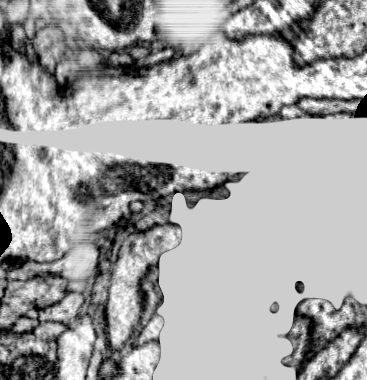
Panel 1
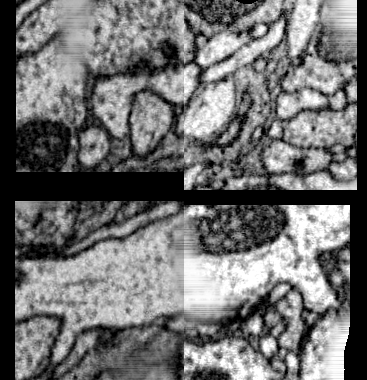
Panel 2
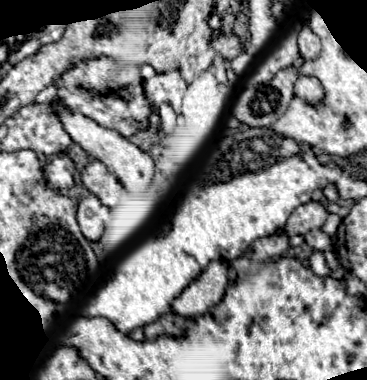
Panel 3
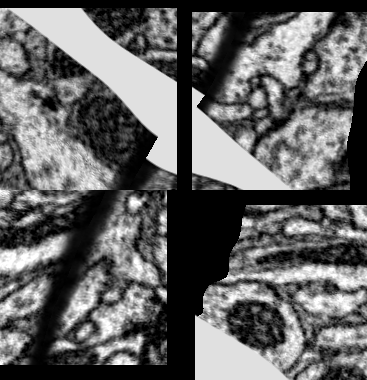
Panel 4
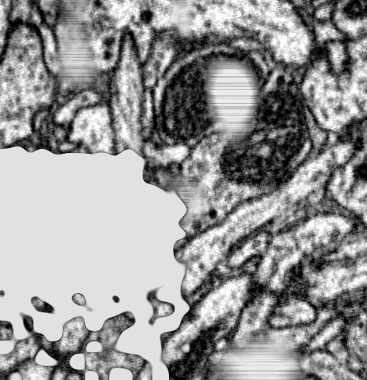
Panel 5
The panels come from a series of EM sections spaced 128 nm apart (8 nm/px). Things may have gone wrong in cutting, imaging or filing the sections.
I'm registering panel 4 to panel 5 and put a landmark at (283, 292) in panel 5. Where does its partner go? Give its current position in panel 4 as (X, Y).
(361, 253)

